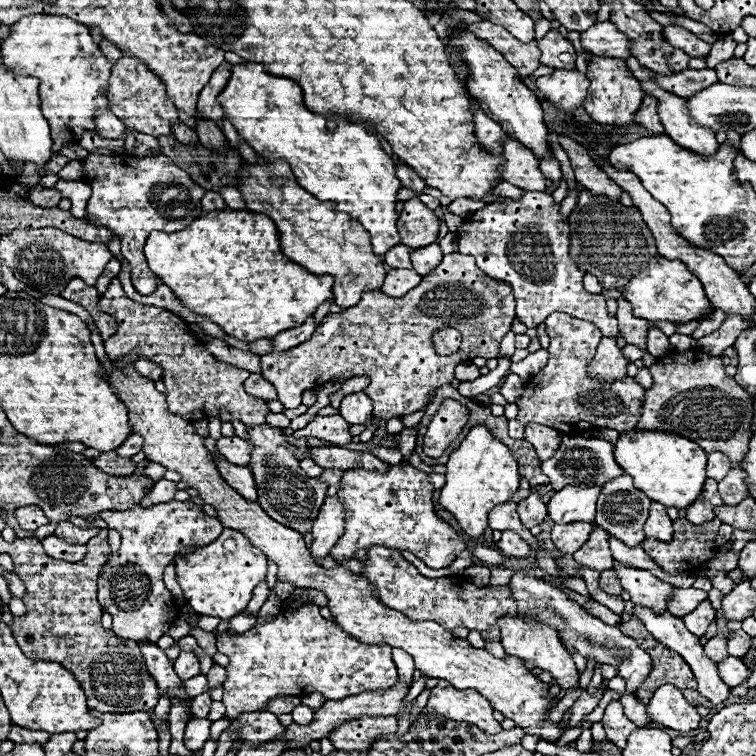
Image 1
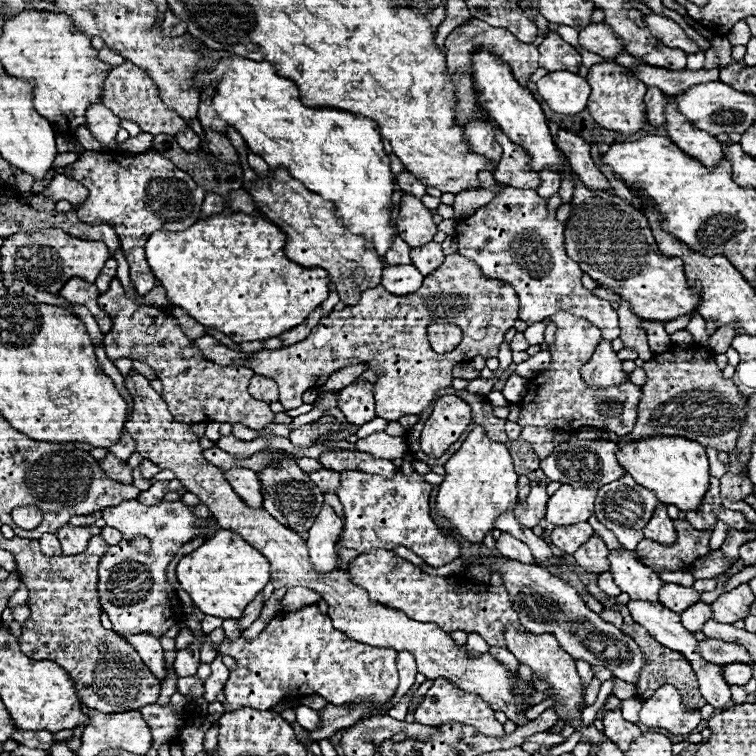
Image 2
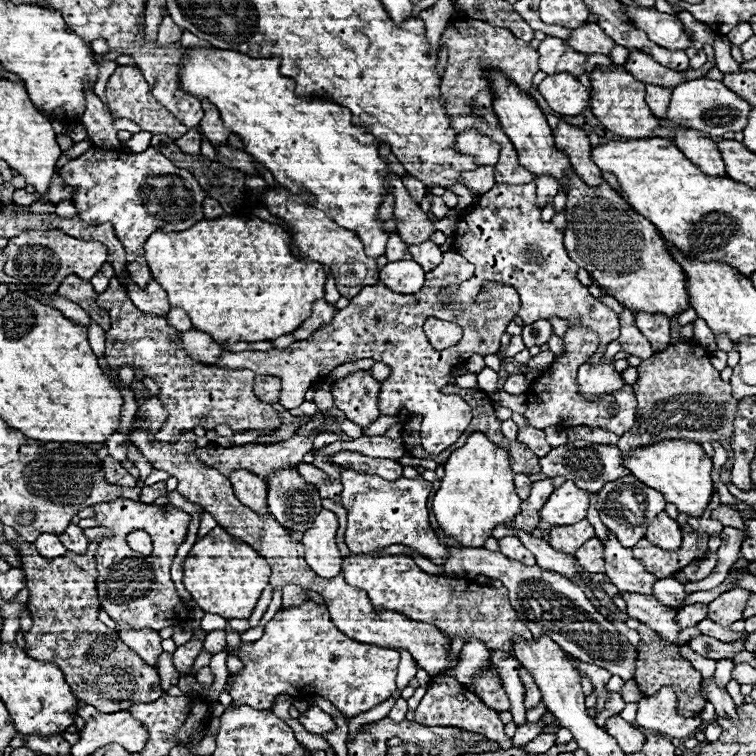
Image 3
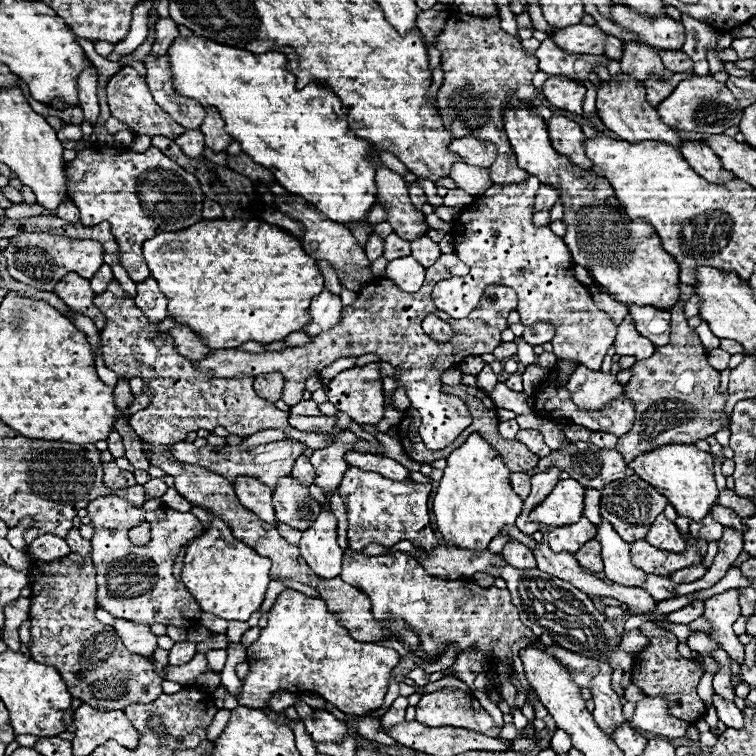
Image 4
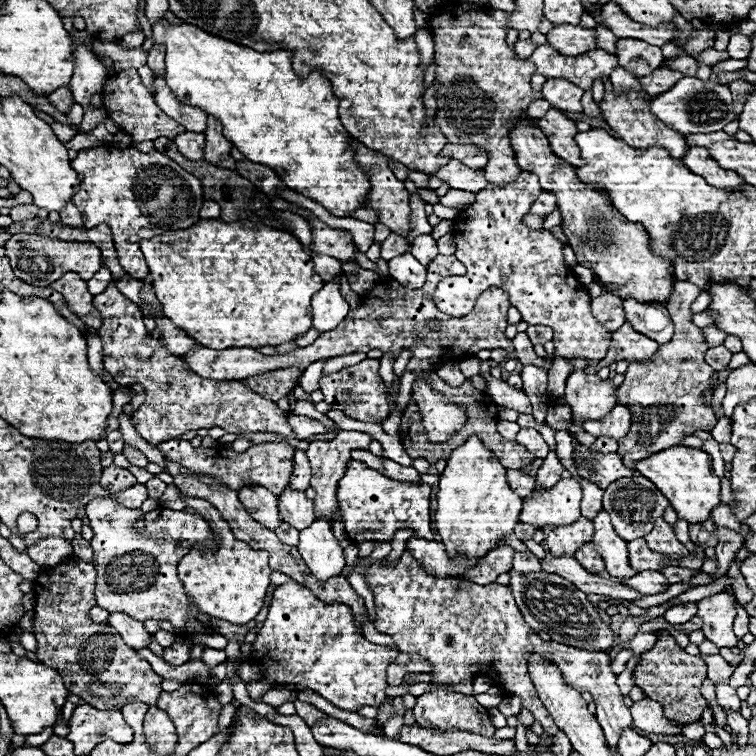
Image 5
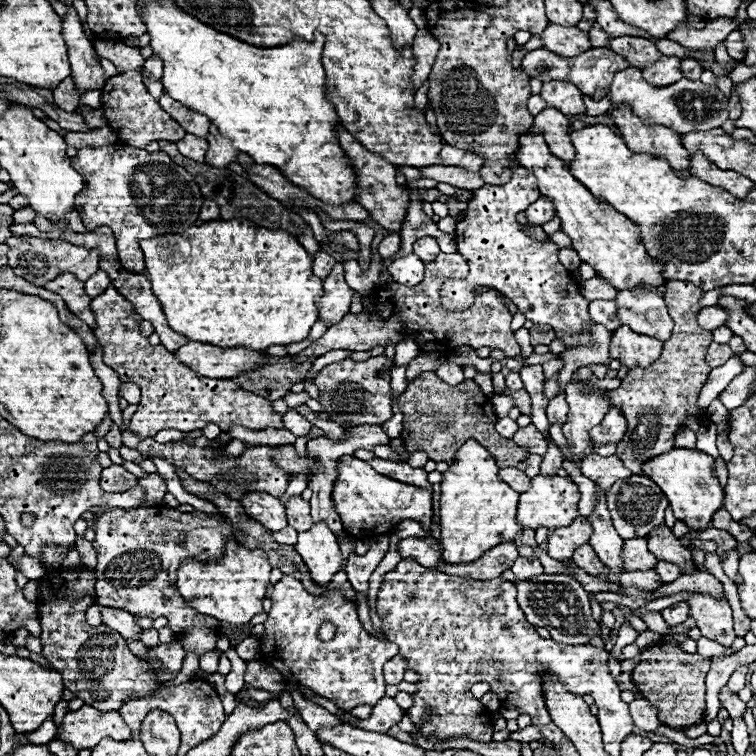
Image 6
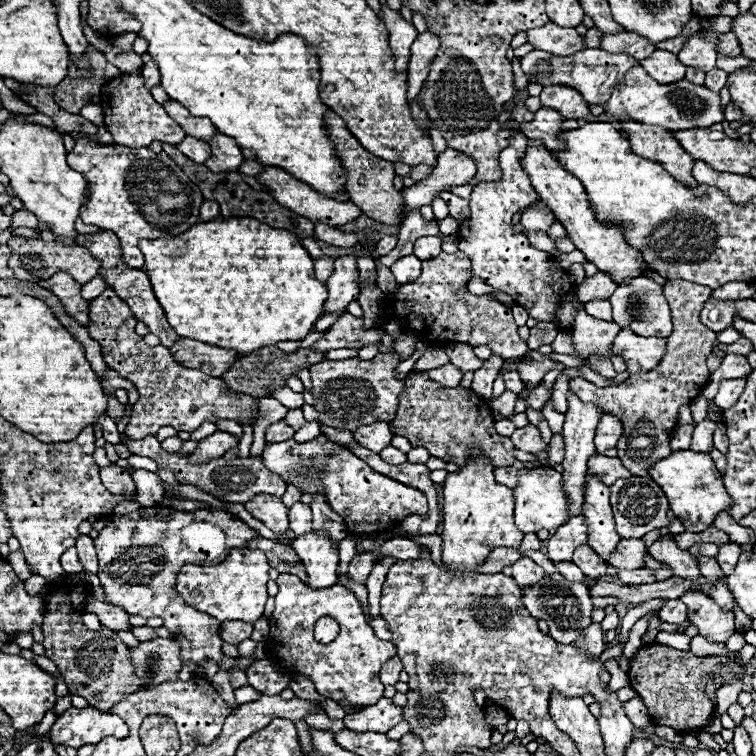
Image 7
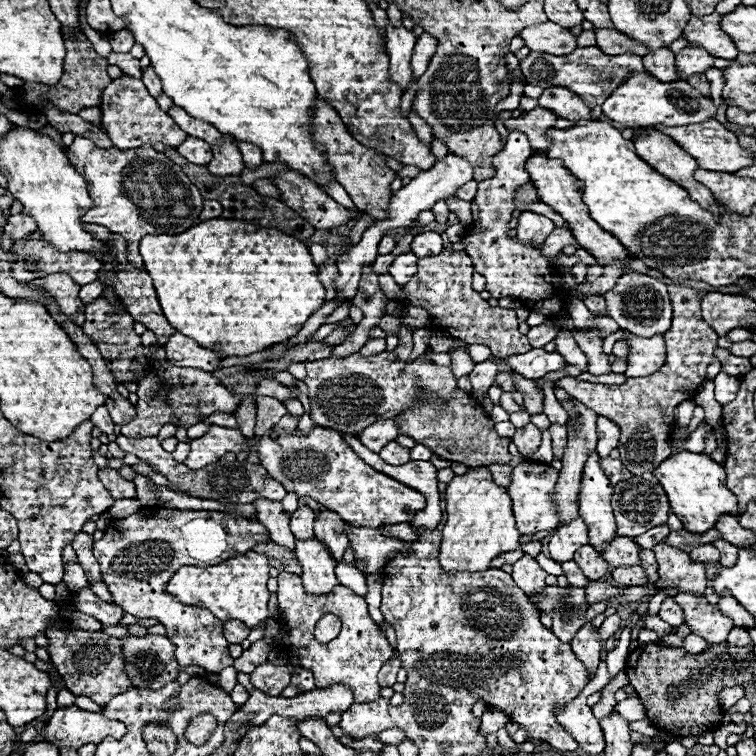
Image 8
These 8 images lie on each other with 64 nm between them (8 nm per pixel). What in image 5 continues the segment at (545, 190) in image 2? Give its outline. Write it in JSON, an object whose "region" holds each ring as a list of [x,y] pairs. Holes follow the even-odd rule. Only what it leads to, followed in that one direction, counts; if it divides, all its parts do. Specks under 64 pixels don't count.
{"region":[[[542,192],[540,196],[538,196],[538,200],[530,206],[530,210],[528,210],[528,214],[538,214],[538,216],[548,216],[548,214],[552,214],[556,210],[556,198],[550,194],[550,192]]]}

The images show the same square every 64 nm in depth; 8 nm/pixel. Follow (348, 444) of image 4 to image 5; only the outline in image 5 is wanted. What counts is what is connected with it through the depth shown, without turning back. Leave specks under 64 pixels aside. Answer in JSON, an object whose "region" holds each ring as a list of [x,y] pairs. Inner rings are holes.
{"region":[[[340,430],[336,432],[334,440],[316,440],[308,444],[308,460],[312,466],[312,488],[316,490],[316,498],[314,498],[314,516],[316,518],[328,518],[330,524],[338,522],[338,502],[336,502],[336,488],[338,488],[338,480],[344,474],[344,466],[350,460],[350,452],[356,448],[368,448],[370,446],[372,436],[368,432],[358,432],[358,430]]]}

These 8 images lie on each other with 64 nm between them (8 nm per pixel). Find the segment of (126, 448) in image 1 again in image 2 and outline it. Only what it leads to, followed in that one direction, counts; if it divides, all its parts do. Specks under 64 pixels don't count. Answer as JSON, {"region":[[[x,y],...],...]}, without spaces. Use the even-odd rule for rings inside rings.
{"region":[[[122,434],[120,440],[118,440],[116,444],[112,444],[108,450],[110,450],[116,458],[120,458],[120,460],[128,460],[128,456],[130,456],[132,452],[136,452],[136,444],[134,444],[132,436]]]}

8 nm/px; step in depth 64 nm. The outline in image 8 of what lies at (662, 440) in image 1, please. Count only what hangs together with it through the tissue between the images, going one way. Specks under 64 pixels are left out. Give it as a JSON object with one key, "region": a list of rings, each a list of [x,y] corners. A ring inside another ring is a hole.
{"region":[[[680,452],[676,456],[670,456],[656,468],[654,476],[666,490],[666,496],[670,500],[672,512],[682,520],[684,530],[688,532],[708,532],[714,528],[720,516],[738,514],[738,500],[732,496],[732,492],[726,488],[726,470],[718,462],[714,462],[706,454],[692,454],[692,452]]]}

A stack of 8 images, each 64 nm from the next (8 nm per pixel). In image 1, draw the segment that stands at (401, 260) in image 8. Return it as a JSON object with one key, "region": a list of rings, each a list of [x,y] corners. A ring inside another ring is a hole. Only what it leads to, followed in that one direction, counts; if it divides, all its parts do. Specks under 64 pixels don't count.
{"region":[[[392,268],[386,272],[386,280],[382,284],[382,292],[388,292],[388,296],[404,296],[416,284],[422,282],[422,276],[416,274],[412,268]]]}

